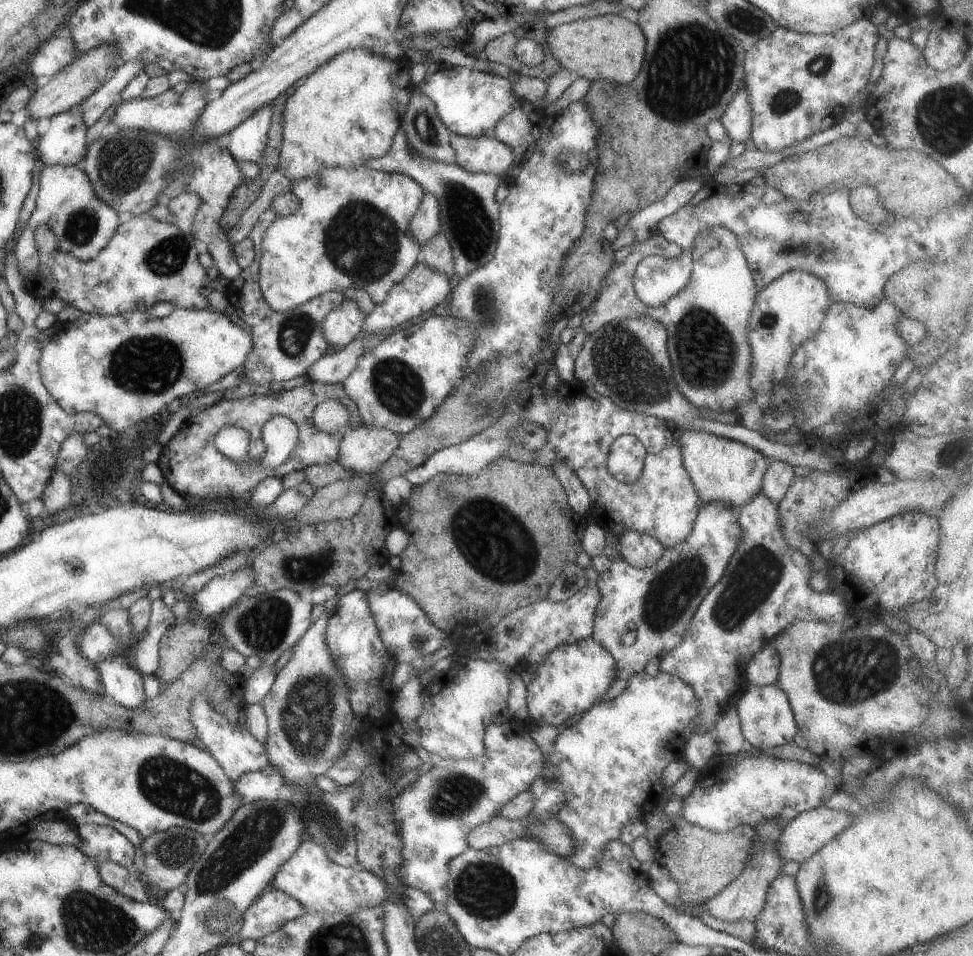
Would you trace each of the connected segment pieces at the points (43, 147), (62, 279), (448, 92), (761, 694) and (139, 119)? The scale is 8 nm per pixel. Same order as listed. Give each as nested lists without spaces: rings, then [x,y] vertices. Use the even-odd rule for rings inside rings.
[[[76,106],[54,114],[47,131],[34,145],[34,152],[43,166],[76,165],[85,152],[84,136],[86,126]]]
[[[145,216],[139,220],[121,223],[111,235],[109,242],[99,252],[86,261],[78,261],[69,253],[56,249],[56,238],[48,226],[39,225],[34,230],[34,245],[38,256],[38,269],[34,272],[33,280],[23,280],[25,292],[33,298],[59,298],[74,306],[82,313],[96,315],[118,315],[133,311],[146,311],[156,302],[170,302],[178,309],[213,309],[207,303],[208,292],[211,291],[211,271],[201,267],[197,262],[197,251],[193,242],[195,237],[188,229],[181,230],[180,226],[165,223],[163,220]]]
[[[443,62],[427,64],[425,76],[417,88],[431,99],[436,115],[450,134],[466,137],[491,133],[497,121],[519,100],[506,78]]]
[[[774,684],[761,686],[746,686],[743,694],[735,704],[739,719],[739,728],[745,740],[745,745],[764,751],[765,749],[788,743],[796,734],[793,713],[786,694]]]
[[[189,80],[181,93],[167,88],[151,98],[124,97],[114,108],[109,123],[115,124],[119,129],[141,129],[160,135],[181,135],[192,126],[209,102],[204,99],[204,90],[200,87],[200,82],[201,80]]]

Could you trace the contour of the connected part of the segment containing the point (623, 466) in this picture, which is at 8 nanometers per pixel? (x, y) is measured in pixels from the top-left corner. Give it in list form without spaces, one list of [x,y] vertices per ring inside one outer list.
[[[619,435],[609,446],[605,461],[607,472],[622,483],[634,483],[642,469],[644,446],[633,435]]]

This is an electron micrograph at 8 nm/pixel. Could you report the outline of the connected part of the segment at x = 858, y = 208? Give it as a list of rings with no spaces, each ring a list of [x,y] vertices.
[[[859,185],[848,191],[848,203],[851,210],[864,221],[872,225],[879,224],[887,218],[881,206],[876,190],[869,185]]]

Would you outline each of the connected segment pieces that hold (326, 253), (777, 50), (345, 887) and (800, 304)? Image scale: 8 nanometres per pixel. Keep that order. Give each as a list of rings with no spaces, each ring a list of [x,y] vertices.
[[[325,167],[311,177],[306,179],[289,179],[290,192],[299,199],[299,208],[287,216],[278,216],[263,233],[263,238],[259,243],[259,268],[257,284],[260,286],[260,295],[264,298],[267,306],[274,311],[286,311],[301,305],[302,302],[310,298],[319,296],[327,291],[341,291],[343,288],[363,289],[369,295],[374,304],[381,304],[387,293],[395,283],[398,283],[410,270],[413,265],[418,262],[417,253],[420,244],[414,239],[409,232],[409,223],[413,214],[417,210],[421,199],[423,198],[423,189],[412,179],[404,174],[397,172],[386,173],[380,170],[368,169],[367,167],[359,167],[358,169],[344,169],[341,167]]]
[[[859,19],[851,24],[844,26],[842,29],[836,30],[828,35],[814,35],[811,33],[798,33],[783,27],[777,27],[771,34],[765,38],[758,40],[744,51],[742,60],[744,70],[744,89],[746,90],[747,100],[750,108],[750,133],[748,145],[762,151],[778,151],[789,147],[791,144],[803,140],[811,134],[825,130],[837,124],[843,117],[843,112],[851,98],[865,87],[869,70],[873,66],[873,46],[879,40],[881,28],[874,26],[869,19]]]
[[[305,840],[279,868],[270,886],[292,896],[302,906],[302,914],[327,911],[350,915],[359,909],[380,905],[388,894],[386,882],[367,871],[353,870],[329,860],[327,851],[319,843]]]
[[[784,271],[773,282],[758,289],[753,301],[747,325],[746,339],[750,348],[748,386],[755,394],[769,394],[784,378],[791,355],[806,338],[814,335],[820,327],[826,310],[832,303],[827,285],[820,278],[805,271]]]

